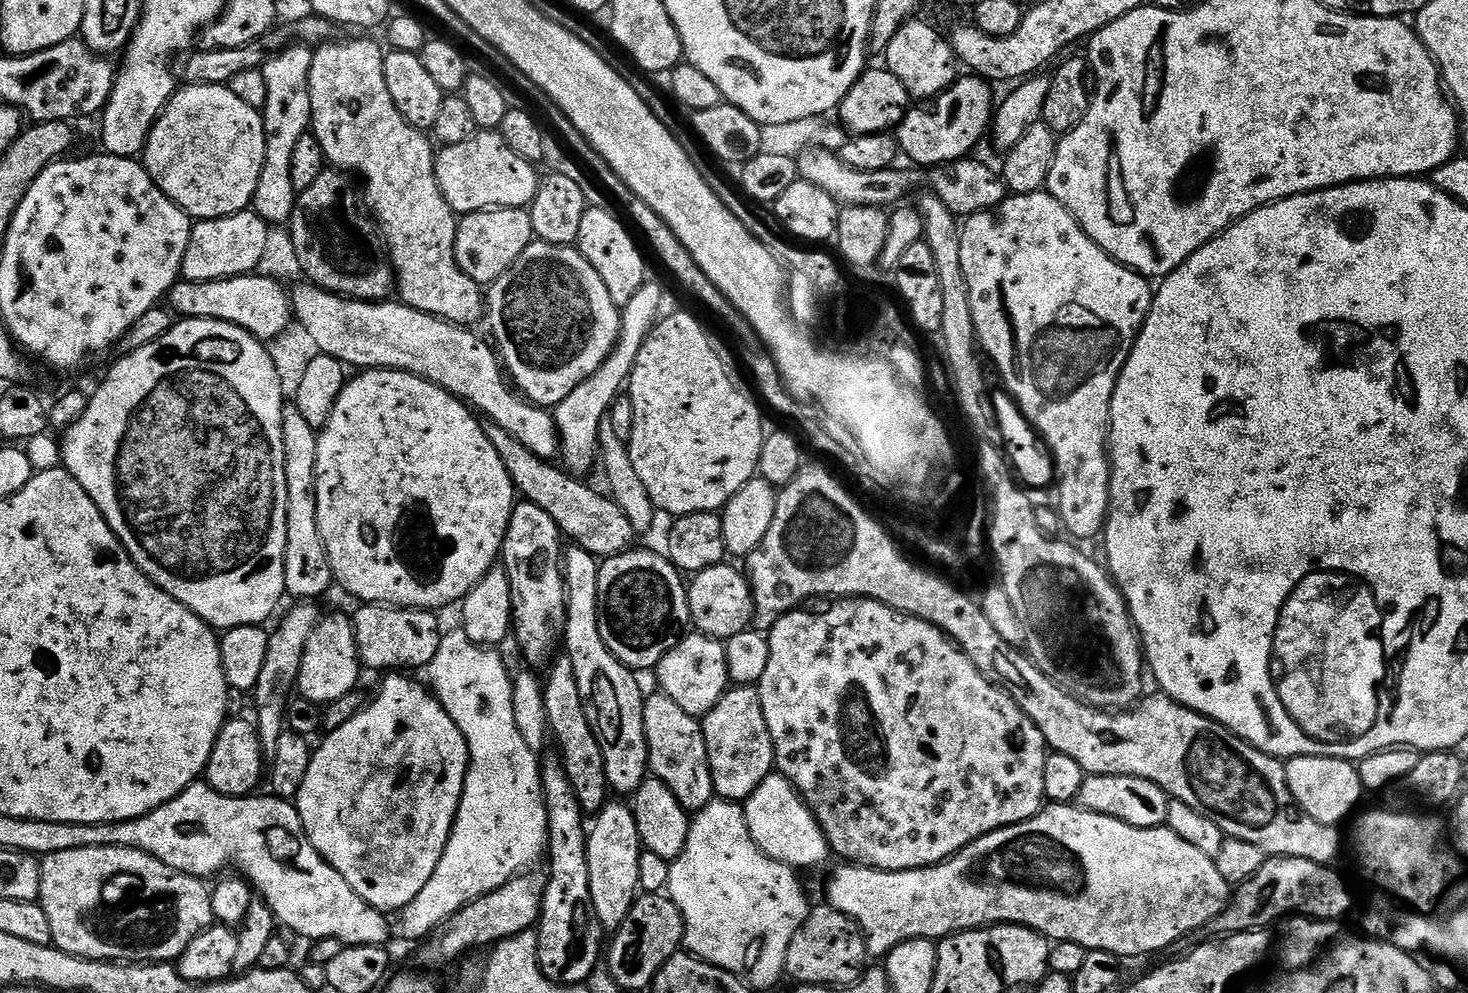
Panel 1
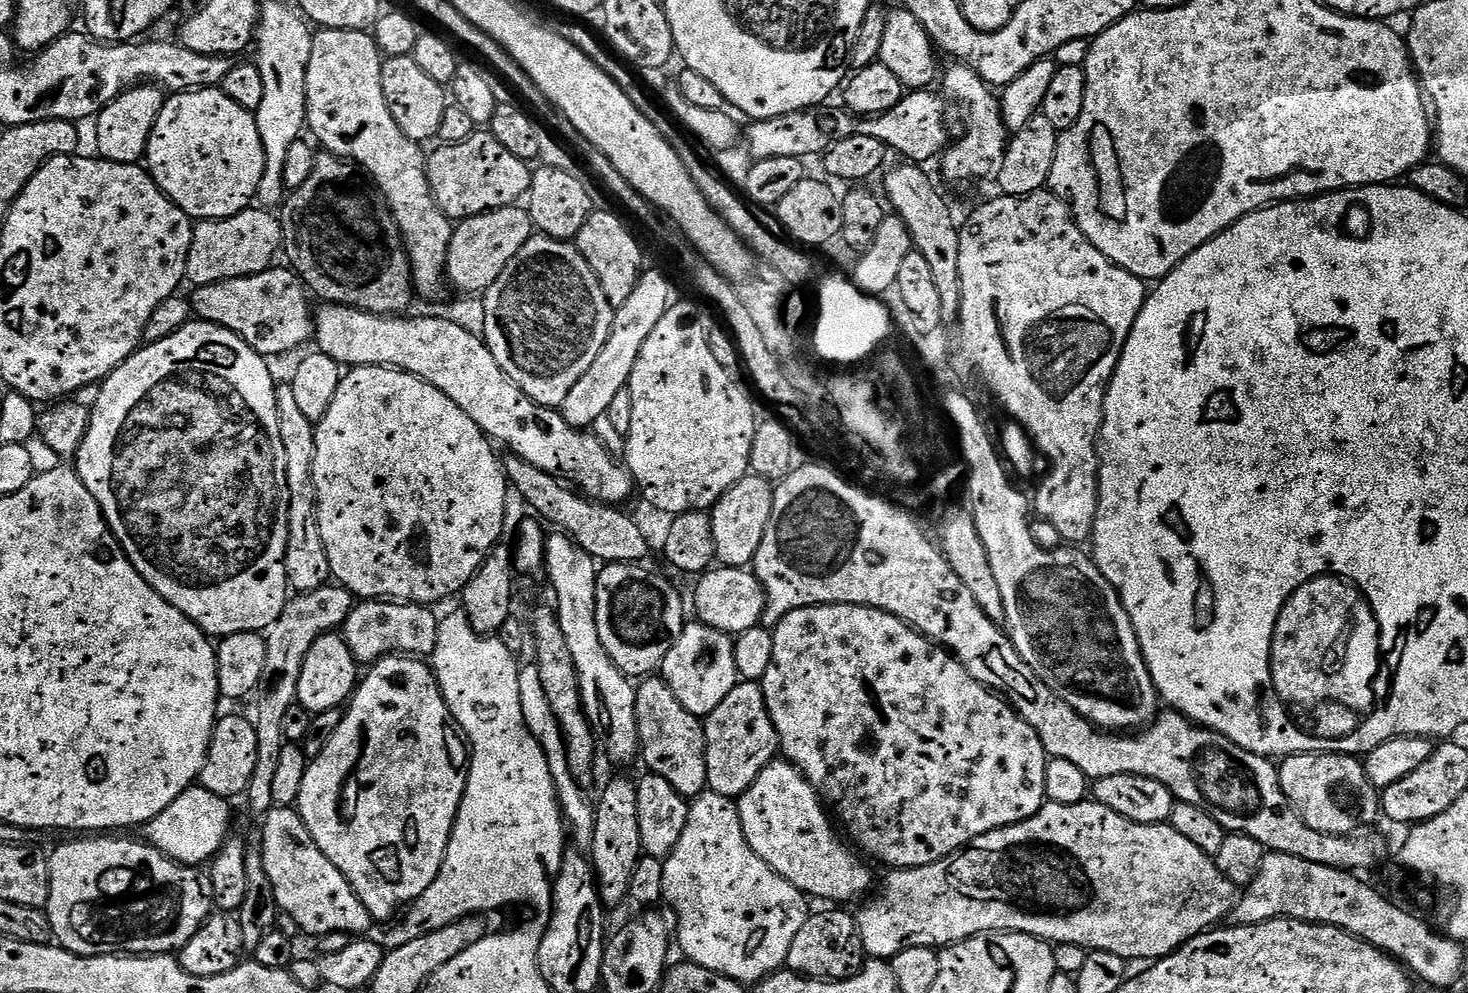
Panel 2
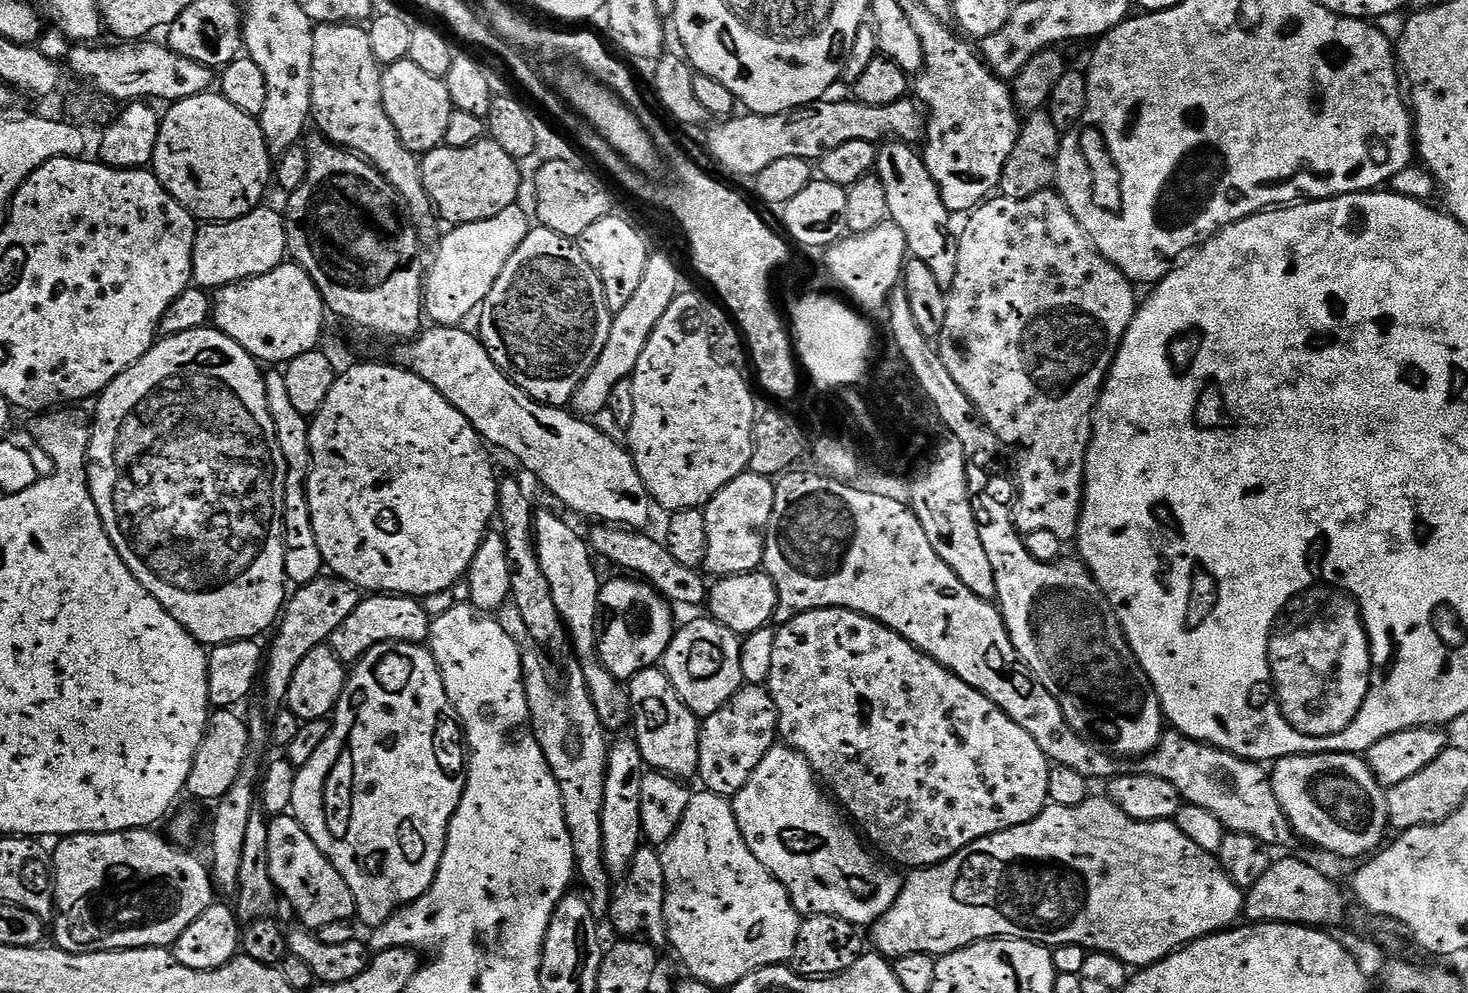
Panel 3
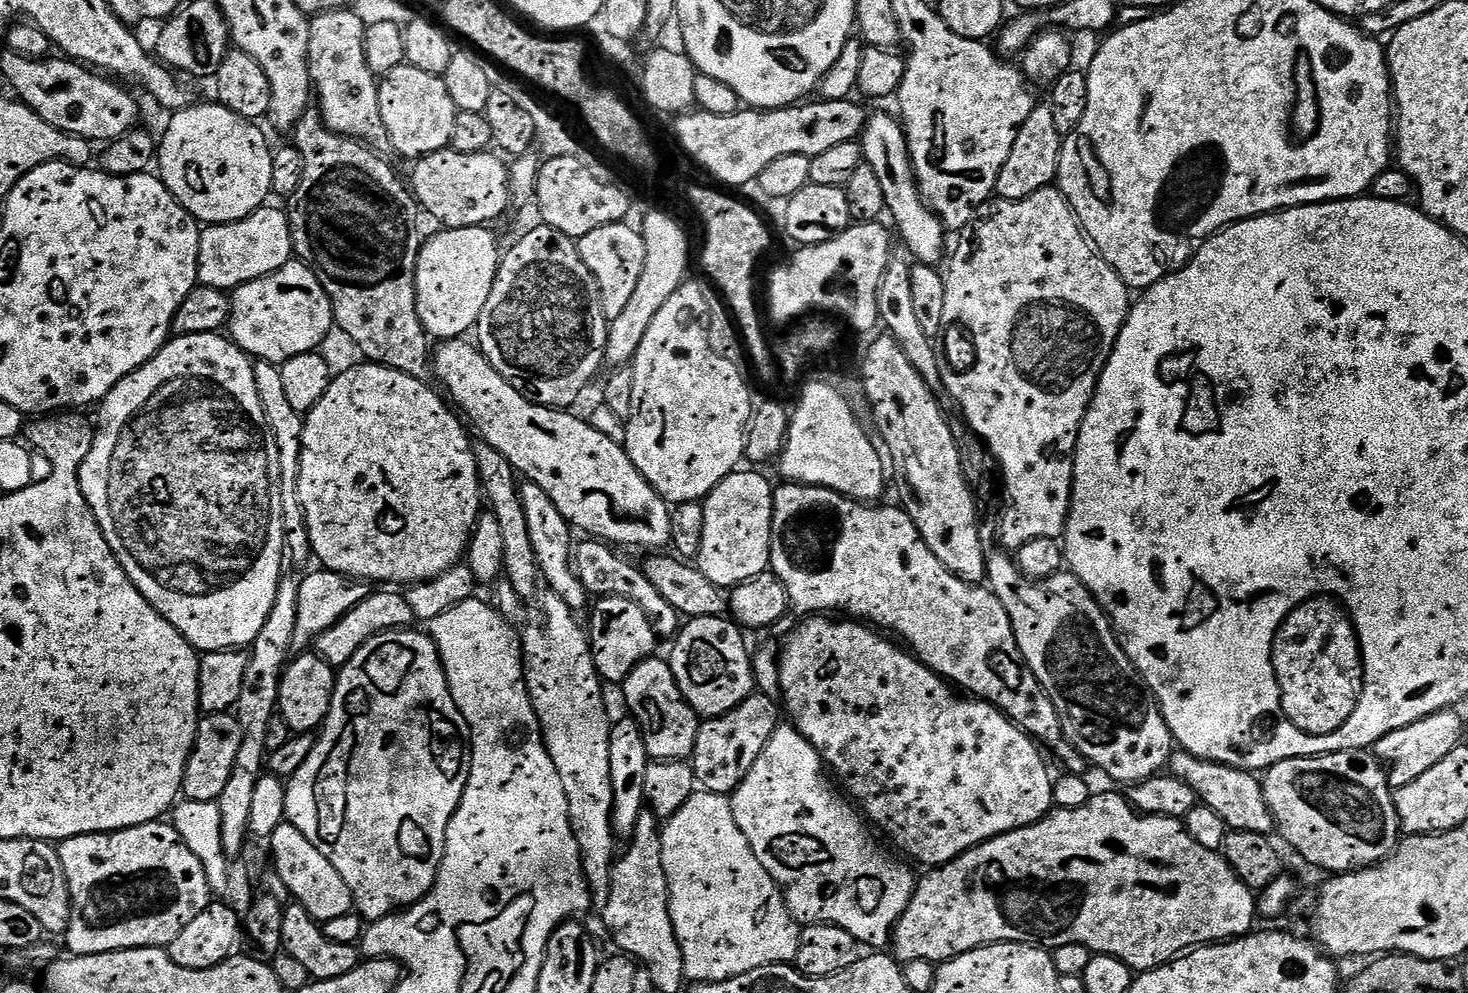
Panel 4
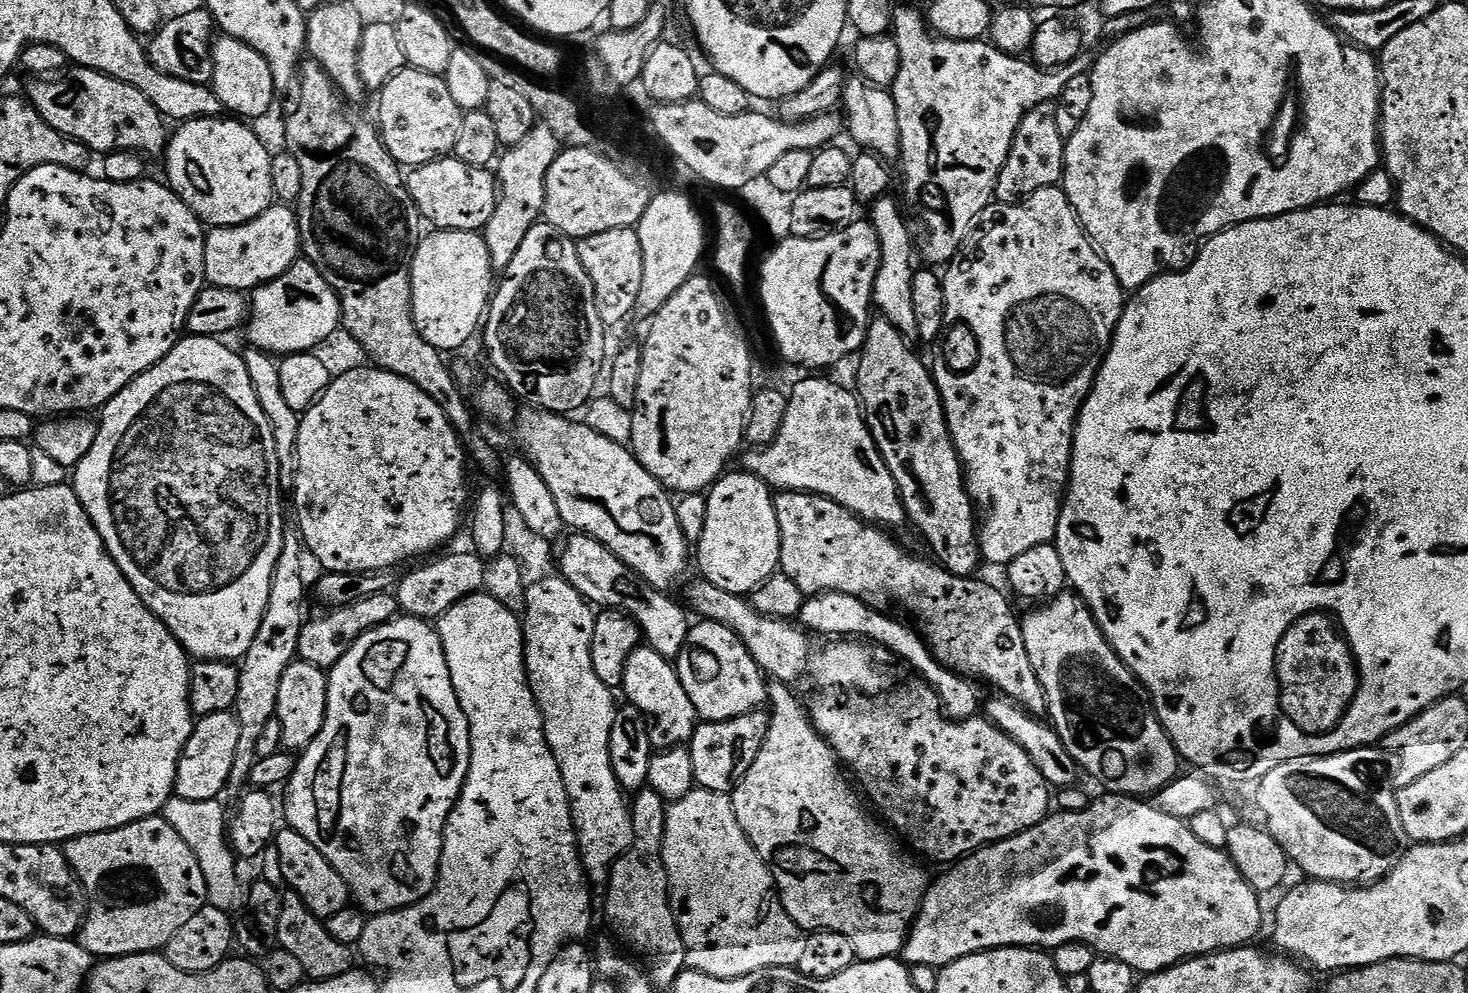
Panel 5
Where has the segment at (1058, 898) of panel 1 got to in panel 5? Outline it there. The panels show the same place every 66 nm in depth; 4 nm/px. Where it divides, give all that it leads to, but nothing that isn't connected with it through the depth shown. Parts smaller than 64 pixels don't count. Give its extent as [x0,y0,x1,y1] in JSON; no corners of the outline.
[902,794,1261,974]

